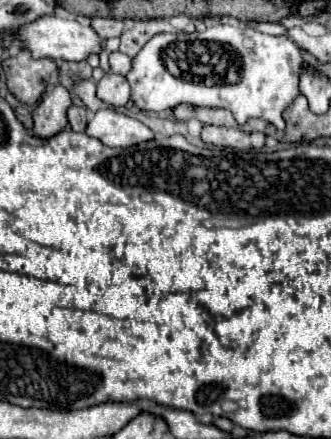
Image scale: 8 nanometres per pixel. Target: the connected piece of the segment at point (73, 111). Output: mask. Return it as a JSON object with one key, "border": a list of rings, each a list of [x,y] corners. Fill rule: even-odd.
{"border":[[[71,105],[67,109],[67,119],[69,119],[69,125],[73,131],[83,131],[87,125],[87,109]]]}

